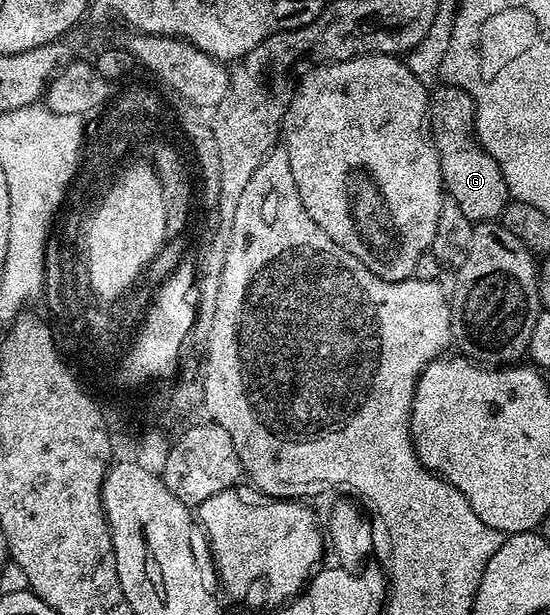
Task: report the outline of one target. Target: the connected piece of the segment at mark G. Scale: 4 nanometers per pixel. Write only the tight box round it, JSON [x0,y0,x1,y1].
[430,83,508,223]

